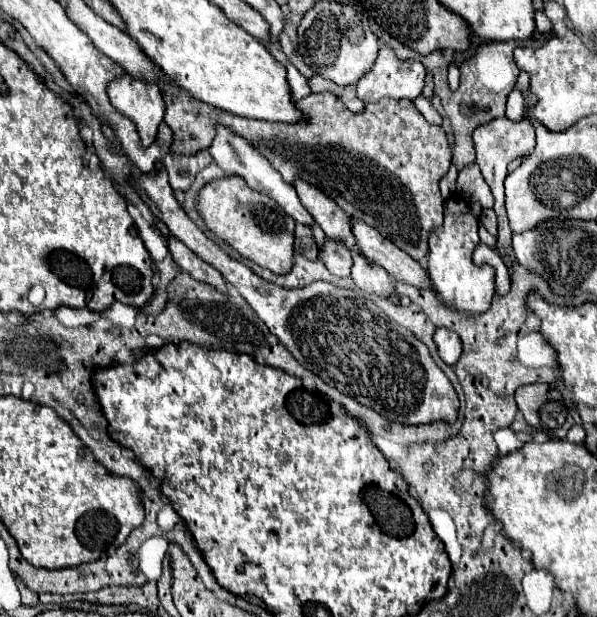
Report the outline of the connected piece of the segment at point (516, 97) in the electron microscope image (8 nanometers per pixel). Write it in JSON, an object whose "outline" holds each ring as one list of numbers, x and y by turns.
{"outline":[[514,88,514,92,508,96,506,114,512,114,512,120,516,120,516,122,524,118,524,96,522,96,522,90]]}

